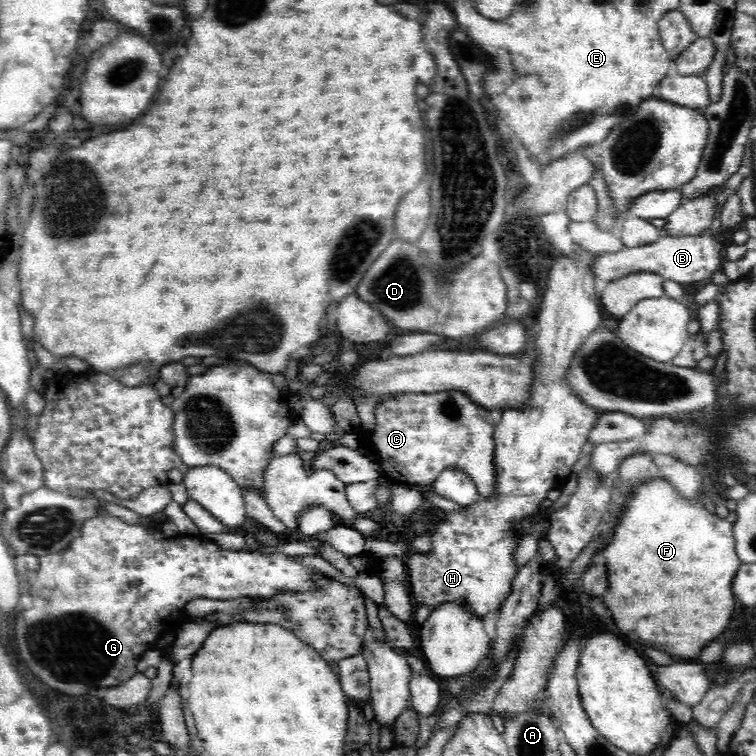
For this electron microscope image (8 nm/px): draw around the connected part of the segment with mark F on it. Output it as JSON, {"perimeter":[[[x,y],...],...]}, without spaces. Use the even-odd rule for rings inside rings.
{"perimeter":[[[658,476],[634,486],[612,534],[614,540],[601,551],[610,580],[610,588],[603,598],[618,630],[650,648],[680,660],[697,662],[700,650],[726,632],[734,612],[733,580],[743,562],[735,551],[733,524],[710,513],[700,500],[684,500],[674,485]],[[652,602],[660,602],[666,608],[650,608]]]}

